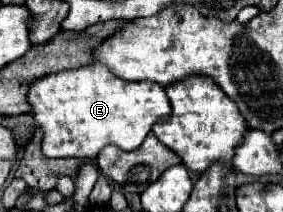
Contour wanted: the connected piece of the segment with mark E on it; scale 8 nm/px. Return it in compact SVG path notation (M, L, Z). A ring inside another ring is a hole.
M85 65L39 77L27 89L27 101L43 131L41 149L45 157L95 159L105 145L133 151L143 143L153 123L171 115L171 105L161 85L115 77L103 65Z

